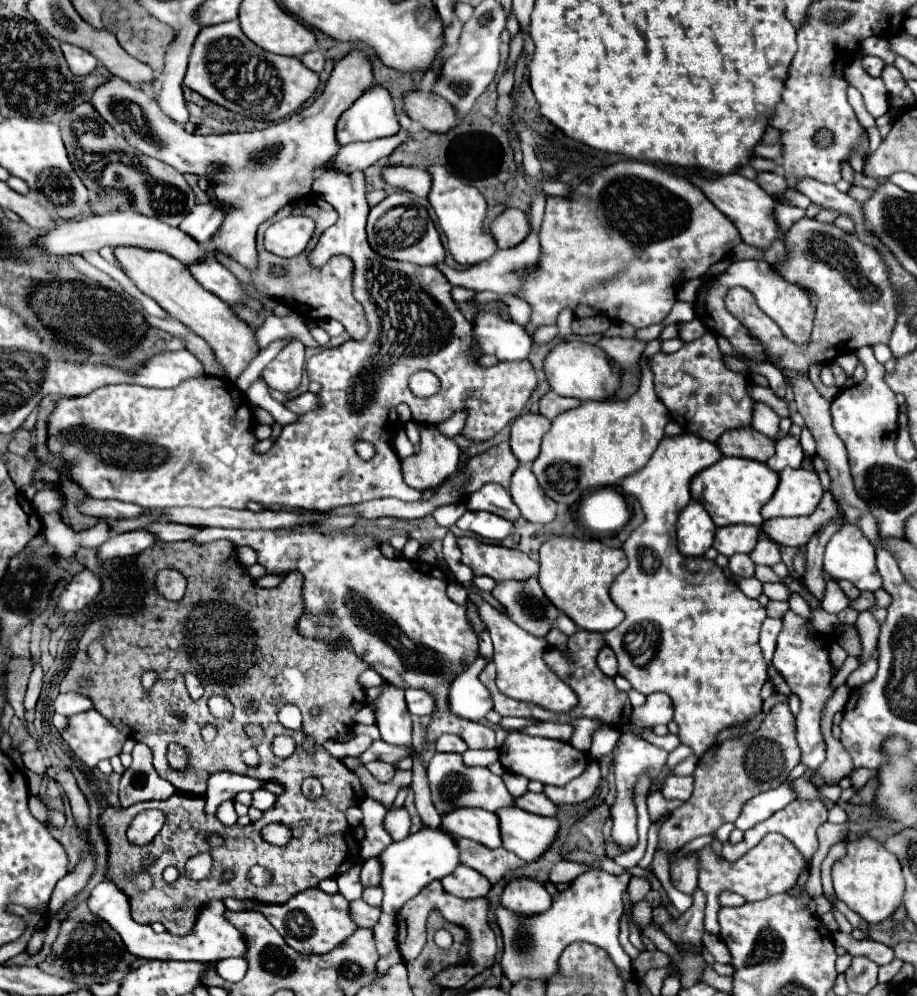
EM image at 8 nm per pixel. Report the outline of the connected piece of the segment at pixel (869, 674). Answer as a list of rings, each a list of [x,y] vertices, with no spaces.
[[[873,657],[871,661],[859,665],[859,667],[849,675],[847,685],[849,685],[851,689],[859,689],[861,685],[869,683],[869,681],[875,677],[875,671],[877,671],[877,657]]]

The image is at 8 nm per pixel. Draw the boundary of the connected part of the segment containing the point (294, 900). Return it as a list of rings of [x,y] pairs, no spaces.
[[[307,889],[295,897],[291,897],[283,905],[263,905],[257,901],[237,901],[237,899],[227,899],[223,901],[229,911],[247,911],[255,909],[271,921],[271,925],[279,931],[279,935],[285,939],[285,943],[299,953],[329,953],[337,945],[341,945],[347,937],[351,937],[357,929],[355,921],[351,921],[349,913],[349,901],[341,895],[327,895],[321,889]]]

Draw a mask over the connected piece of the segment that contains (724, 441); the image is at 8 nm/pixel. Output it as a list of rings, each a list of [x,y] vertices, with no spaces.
[[[753,427],[727,431],[723,433],[723,437],[719,437],[717,445],[721,453],[727,457],[745,457],[761,463],[765,463],[769,457],[775,455],[775,441],[755,431]]]

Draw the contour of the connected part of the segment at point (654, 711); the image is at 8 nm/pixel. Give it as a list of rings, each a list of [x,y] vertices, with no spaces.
[[[663,693],[647,695],[647,703],[643,707],[633,709],[633,715],[631,715],[631,723],[639,727],[649,727],[649,729],[653,729],[659,723],[667,725],[671,719],[673,719],[671,697]]]

